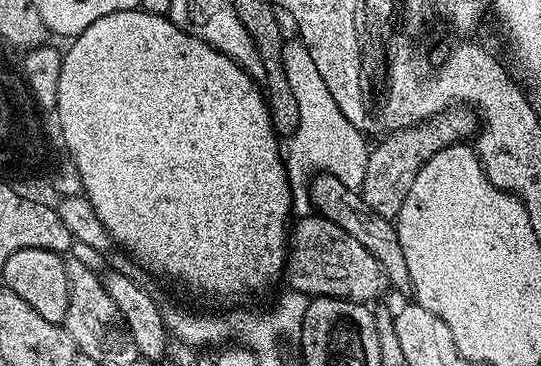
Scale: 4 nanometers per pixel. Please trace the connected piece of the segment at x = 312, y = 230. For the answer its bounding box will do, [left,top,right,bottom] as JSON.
[284,213,389,303]

